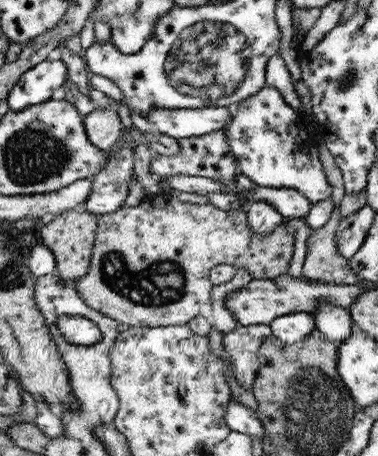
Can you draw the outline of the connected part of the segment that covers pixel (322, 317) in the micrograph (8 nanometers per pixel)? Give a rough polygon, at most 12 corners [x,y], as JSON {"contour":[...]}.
{"contour":[[318,300],[316,328],[339,344],[352,334],[349,309]]}

